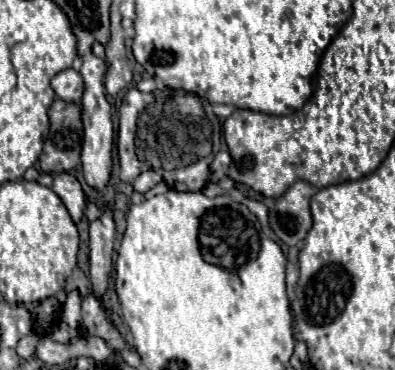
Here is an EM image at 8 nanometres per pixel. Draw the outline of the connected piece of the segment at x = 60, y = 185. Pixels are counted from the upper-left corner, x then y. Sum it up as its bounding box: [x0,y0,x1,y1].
[52,173,84,225]

